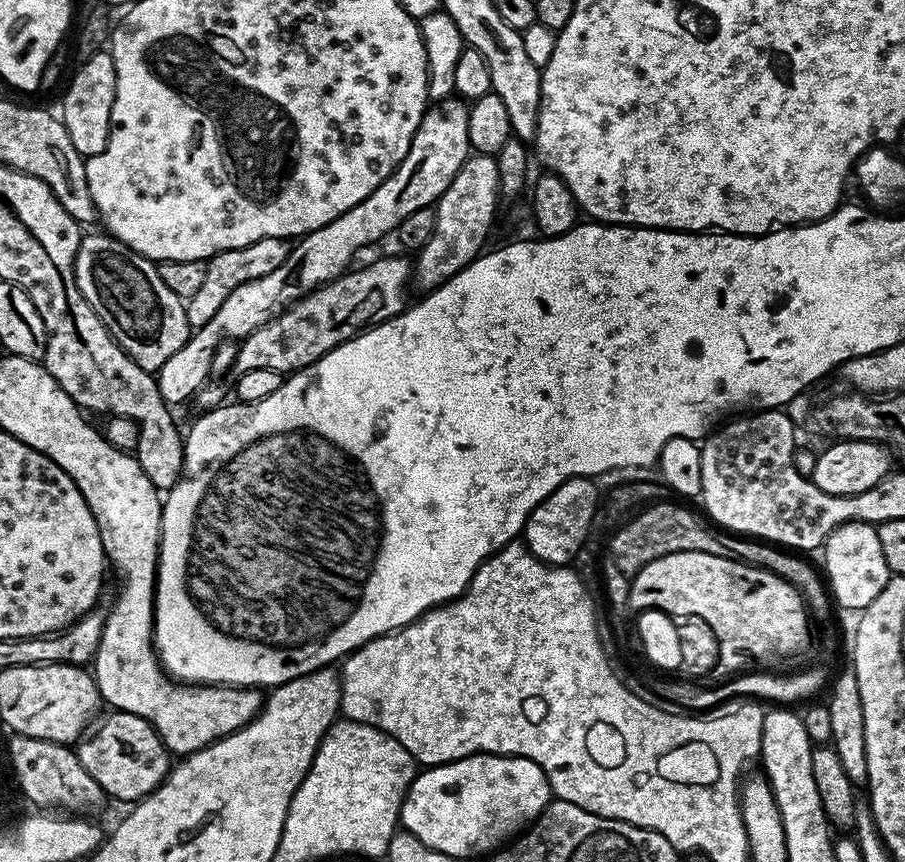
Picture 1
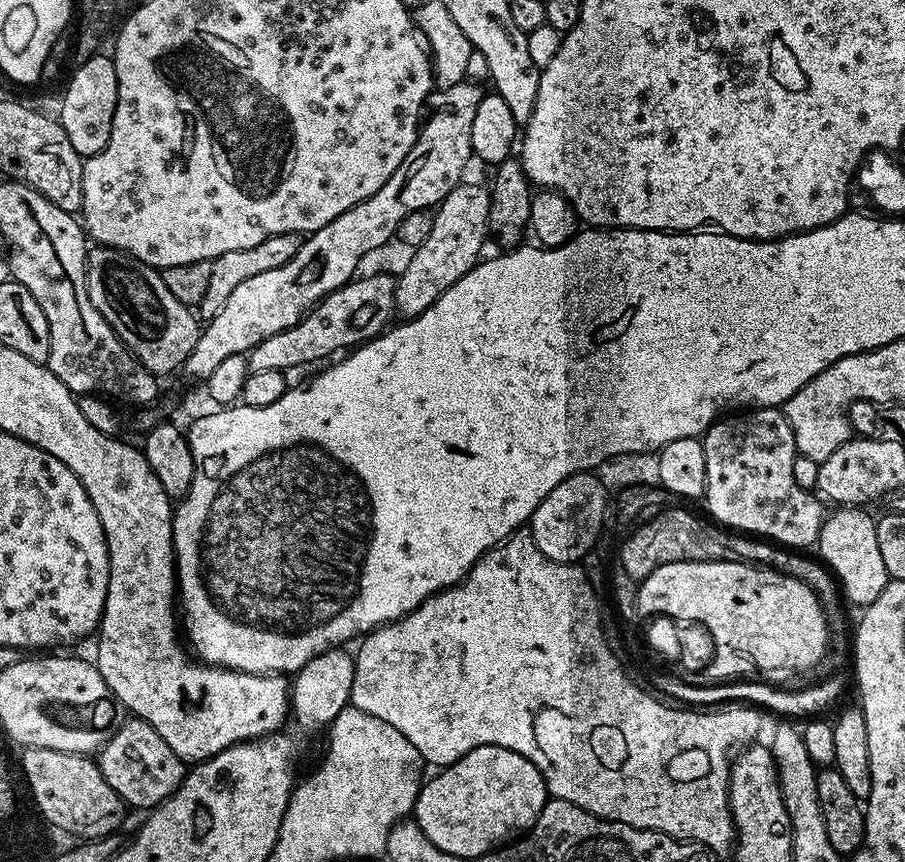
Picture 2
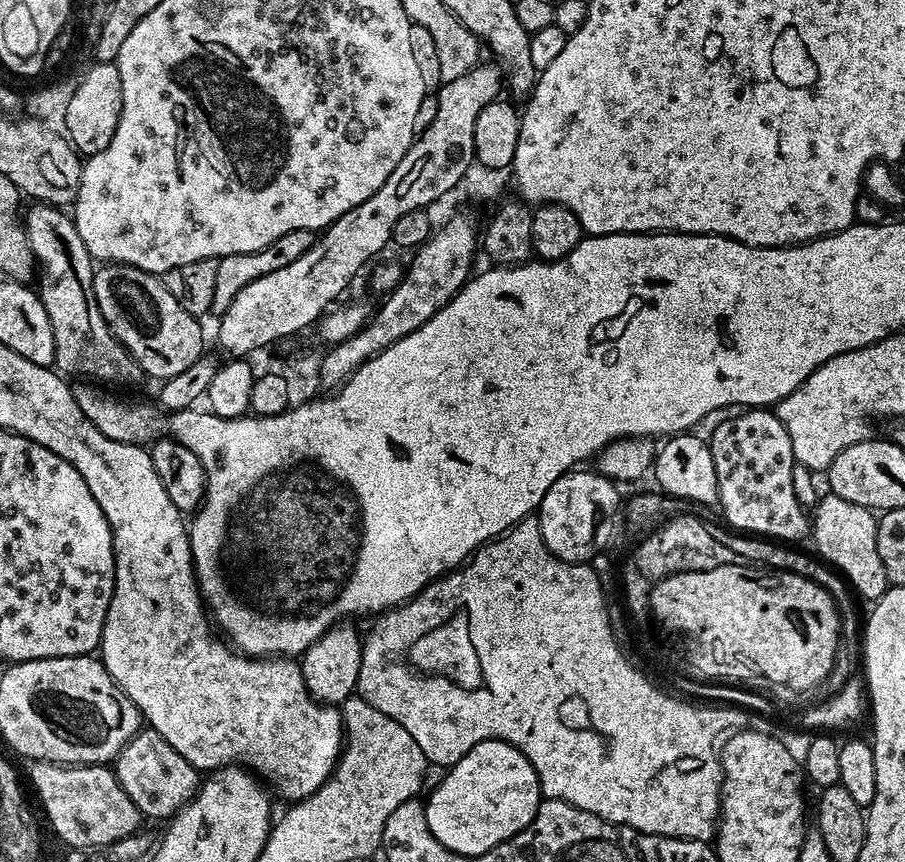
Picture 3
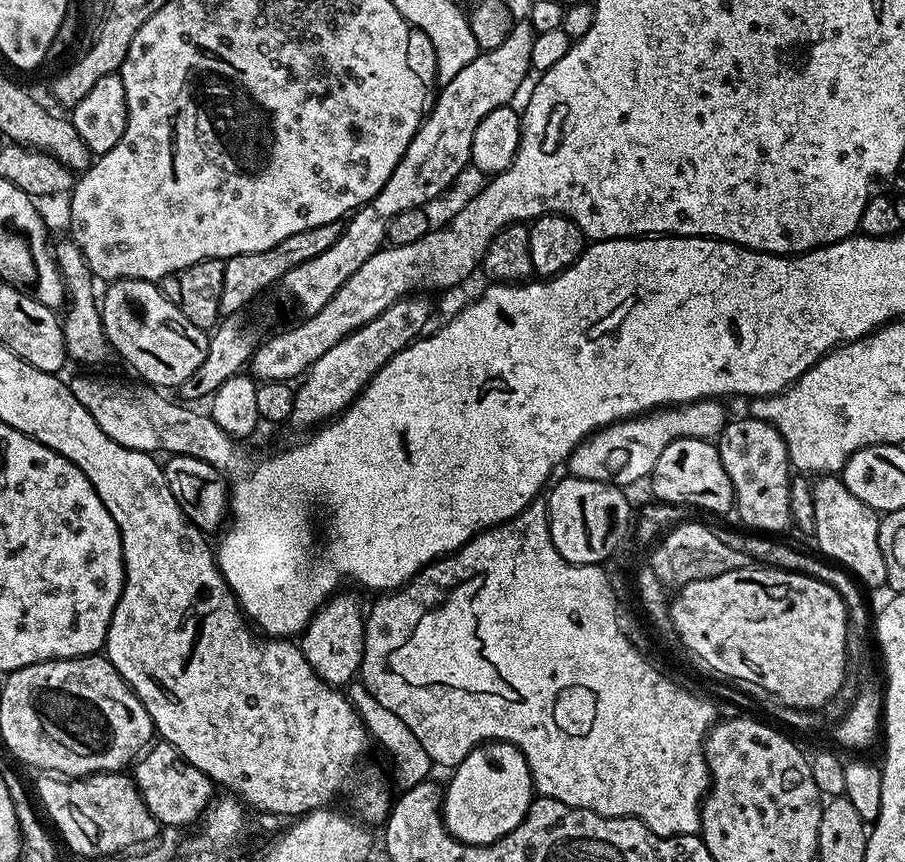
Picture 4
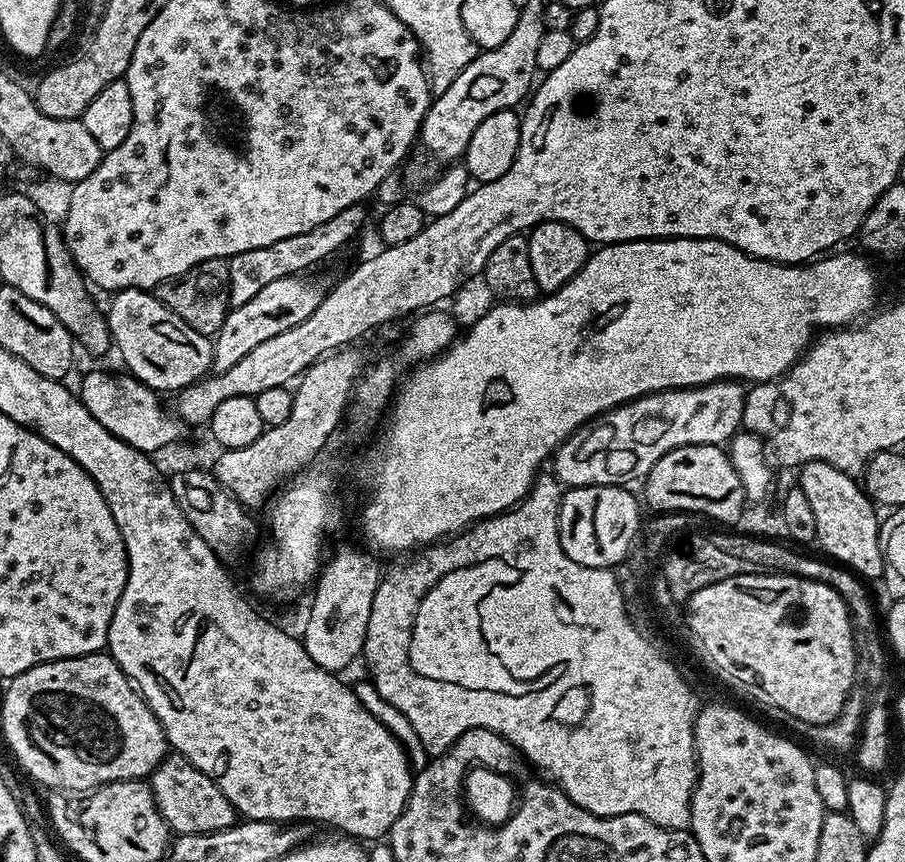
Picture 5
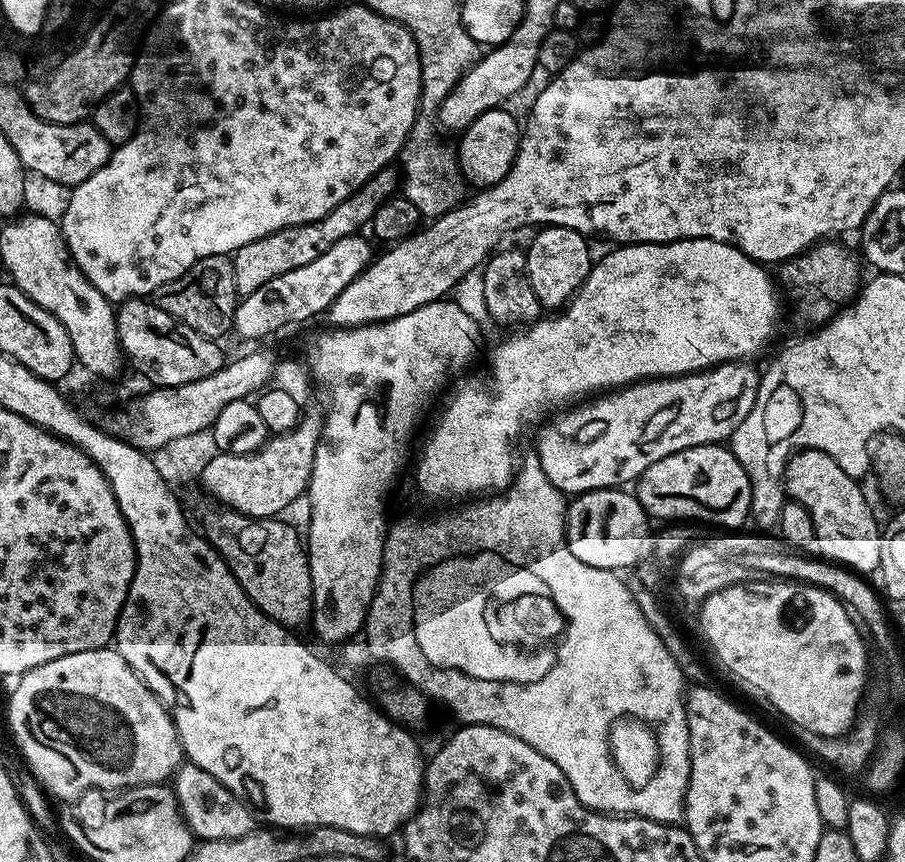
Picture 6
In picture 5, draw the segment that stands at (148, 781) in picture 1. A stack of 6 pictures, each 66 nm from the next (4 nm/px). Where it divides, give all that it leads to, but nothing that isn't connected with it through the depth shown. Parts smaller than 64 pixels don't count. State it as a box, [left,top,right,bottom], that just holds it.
[150,754,238,836]

